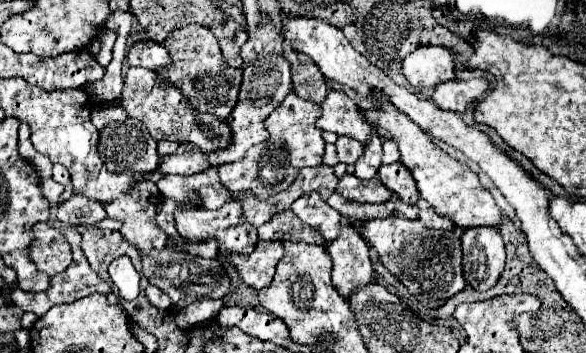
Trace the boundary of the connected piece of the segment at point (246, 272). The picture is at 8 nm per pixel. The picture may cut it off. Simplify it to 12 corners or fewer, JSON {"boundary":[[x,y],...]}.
{"boundary":[[259,239],[251,255],[229,263],[253,289],[271,283],[283,257],[281,241]]}

